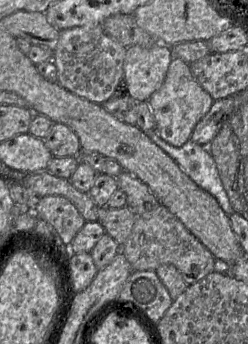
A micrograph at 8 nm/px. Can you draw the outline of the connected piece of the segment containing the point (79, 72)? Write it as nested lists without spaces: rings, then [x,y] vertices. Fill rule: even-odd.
[[[103,22],[102,27],[62,30],[52,59],[57,68],[58,83],[81,98],[103,104],[114,96],[116,88],[123,80],[126,49],[103,31]]]

